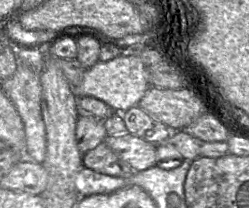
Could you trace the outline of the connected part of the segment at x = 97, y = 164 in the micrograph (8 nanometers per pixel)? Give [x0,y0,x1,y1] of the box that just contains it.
[82,141,136,177]

